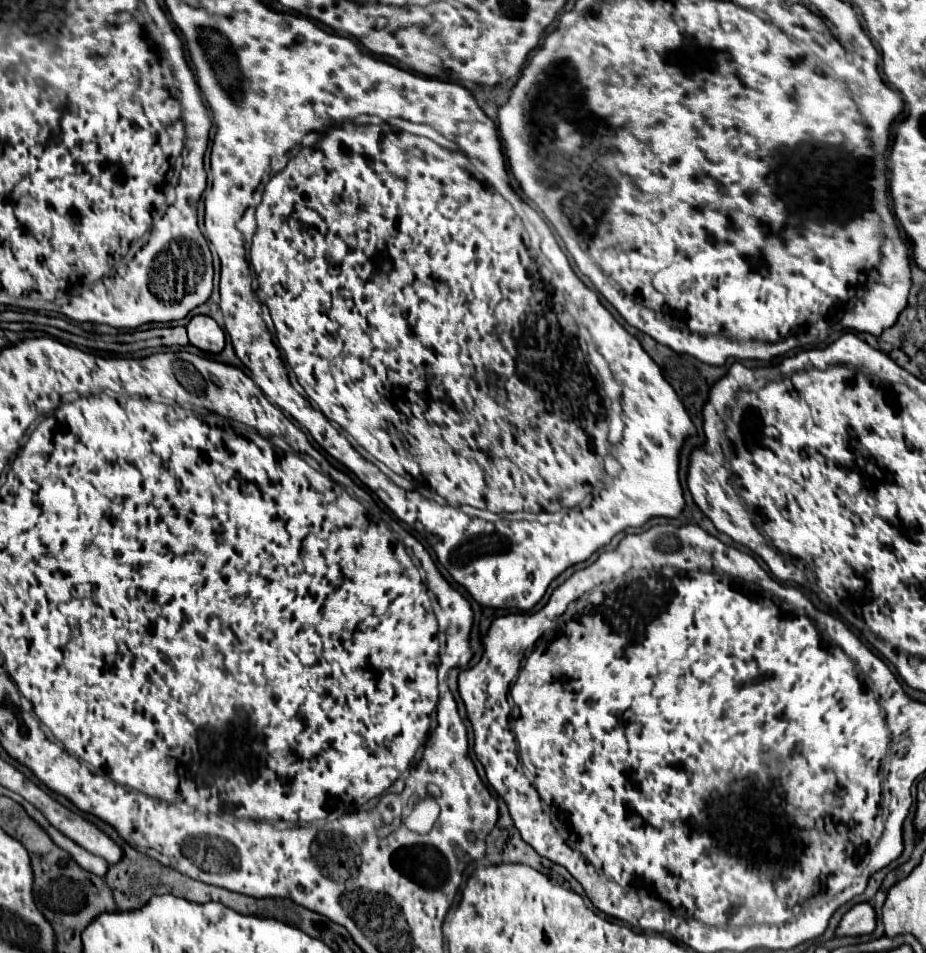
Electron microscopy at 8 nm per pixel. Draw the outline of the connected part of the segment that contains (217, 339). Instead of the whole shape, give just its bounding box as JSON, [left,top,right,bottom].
[186,316,226,354]

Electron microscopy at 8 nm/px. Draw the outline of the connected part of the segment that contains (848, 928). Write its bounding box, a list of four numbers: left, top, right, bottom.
[836,902,876,936]

